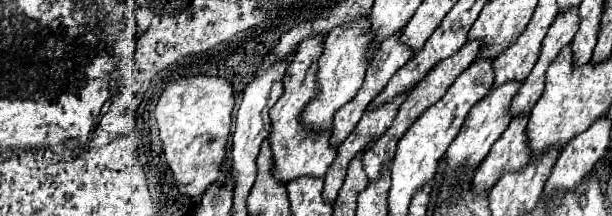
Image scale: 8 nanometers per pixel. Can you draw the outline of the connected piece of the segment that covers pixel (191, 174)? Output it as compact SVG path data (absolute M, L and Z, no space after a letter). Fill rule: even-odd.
M189 74L169 82L163 90L155 108L155 118L165 158L175 174L181 194L201 196L213 182L223 184L225 172L221 170L221 164L231 132L233 106L233 88L219 76Z

